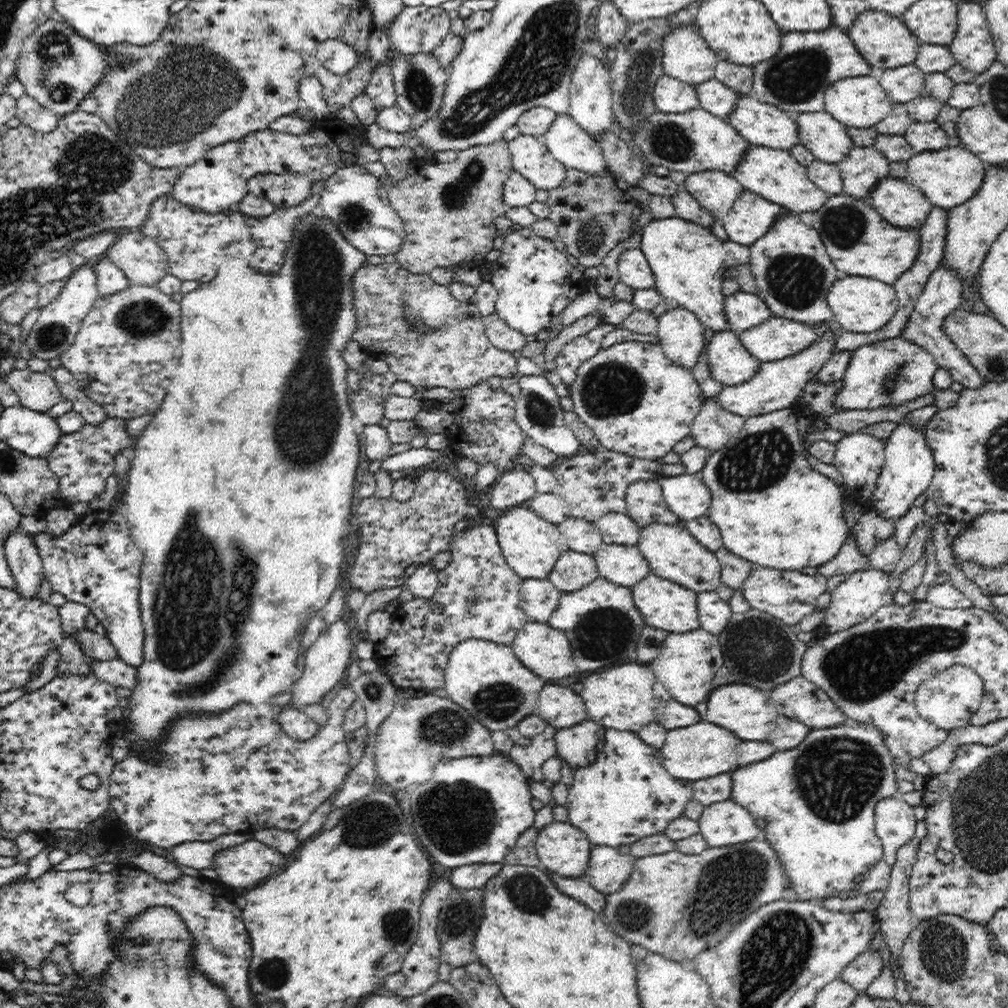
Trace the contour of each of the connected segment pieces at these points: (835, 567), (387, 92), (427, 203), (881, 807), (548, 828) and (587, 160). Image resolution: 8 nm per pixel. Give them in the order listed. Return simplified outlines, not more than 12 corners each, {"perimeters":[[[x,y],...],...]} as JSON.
{"perimeters":[[[850,532],[838,556],[818,569],[826,579],[872,568]],[[391,58],[373,72],[364,94],[372,99],[376,114],[395,105]],[[504,138],[382,179],[414,274],[477,265],[501,234]],[[899,795],[879,800],[875,833],[889,867],[916,836],[913,807]],[[553,820],[538,831],[546,869],[579,877],[592,844],[578,827]],[[568,113],[541,138],[567,170],[610,172],[602,147]]]}

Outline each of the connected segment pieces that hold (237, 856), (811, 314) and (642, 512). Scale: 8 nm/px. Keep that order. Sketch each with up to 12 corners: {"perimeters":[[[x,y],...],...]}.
{"perimeters":[[[252,838],[220,848],[217,884],[251,888],[286,868],[286,856]],[[782,216],[750,246],[773,317],[834,322],[840,273],[818,231]],[[658,480],[630,484],[627,515],[640,527],[681,524]]]}

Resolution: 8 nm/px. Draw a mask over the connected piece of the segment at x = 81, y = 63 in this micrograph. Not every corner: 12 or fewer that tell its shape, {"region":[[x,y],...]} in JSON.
{"region":[[50,19],[23,42],[15,79],[60,116],[109,68],[100,45]]}

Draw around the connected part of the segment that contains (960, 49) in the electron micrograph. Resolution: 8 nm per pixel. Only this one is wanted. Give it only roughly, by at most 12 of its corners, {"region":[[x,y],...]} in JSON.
{"region":[[960,4],[948,47],[980,74],[997,59],[985,10]]}

